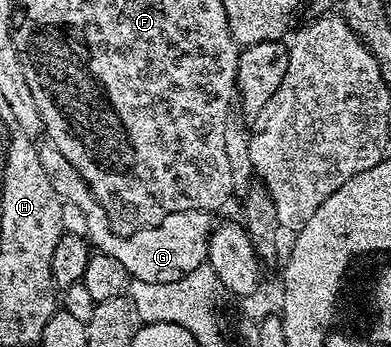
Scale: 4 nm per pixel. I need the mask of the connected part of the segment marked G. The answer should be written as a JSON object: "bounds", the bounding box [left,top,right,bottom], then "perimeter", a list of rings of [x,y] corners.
{"bounds":[38,146,213,282],"perimeter":[[[40,146],[38,152],[41,169],[45,169],[45,177],[49,177],[49,185],[53,185],[55,196],[63,203],[81,209],[81,217],[85,217],[87,226],[86,238],[102,254],[121,261],[121,265],[132,280],[175,282],[192,273],[193,269],[206,264],[207,242],[213,226],[212,212],[189,209],[181,213],[169,213],[169,217],[165,217],[154,227],[142,227],[141,230],[130,232],[124,237],[111,226],[111,218],[107,216],[105,209],[101,209],[97,197],[89,189],[87,182],[77,173],[77,169],[73,169],[73,165],[69,165],[69,161],[65,161],[65,157],[56,147]]]}

